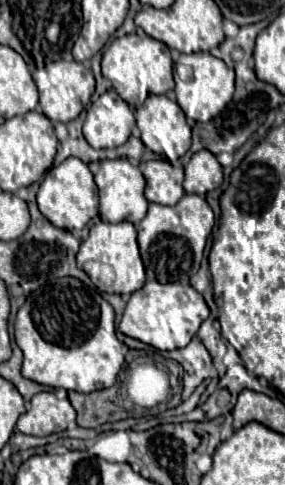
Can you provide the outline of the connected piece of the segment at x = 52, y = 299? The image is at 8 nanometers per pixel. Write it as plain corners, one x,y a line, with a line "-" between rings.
60,278
58,282
46,284
32,292
16,316
16,344
24,352
22,376
50,388
64,388
76,392
94,392
100,388
110,388
118,380
118,372
124,364
122,342
116,338
114,330
114,310
100,296
98,290
88,288
78,278

